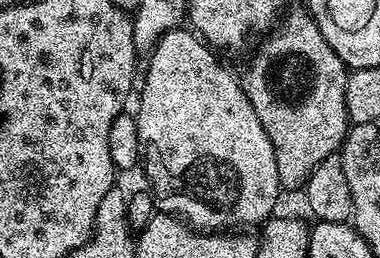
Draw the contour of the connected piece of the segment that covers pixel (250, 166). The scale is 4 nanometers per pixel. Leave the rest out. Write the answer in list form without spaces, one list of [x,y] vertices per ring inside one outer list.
[[[177,29],[166,33],[156,42],[147,56],[148,72],[145,75],[143,72],[142,75],[144,88],[140,91],[140,108],[134,111],[142,168],[144,167],[144,175],[148,178],[153,193],[156,194],[155,210],[165,215],[175,215],[176,218],[183,219],[189,227],[195,227],[197,231],[205,233],[224,233],[229,229],[252,229],[255,223],[263,224],[273,214],[275,201],[282,192],[278,177],[278,161],[274,161],[276,152],[274,145],[270,145],[270,137],[266,137],[266,129],[262,129],[262,121],[258,121],[258,113],[254,113],[254,107],[250,105],[243,87],[240,86],[239,78],[235,74],[232,76],[216,58],[218,58],[217,52],[191,30]]]

